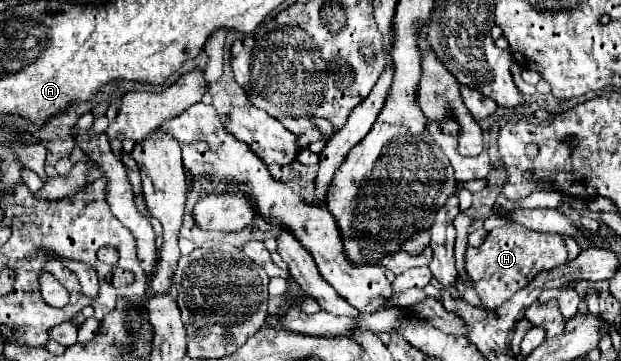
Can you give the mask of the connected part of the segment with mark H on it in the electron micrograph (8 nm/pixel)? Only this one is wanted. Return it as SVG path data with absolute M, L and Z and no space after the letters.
M506 224L502 228L494 228L488 232L482 246L466 250L466 274L472 280L480 300L490 308L502 306L506 300L510 300L518 290L528 286L534 276L542 270L552 270L556 266L562 266L568 258L566 244L560 236L546 236L542 232L530 232L528 228L518 228L516 224Z

